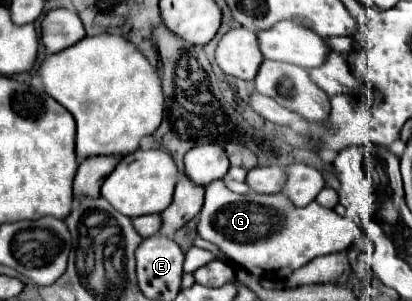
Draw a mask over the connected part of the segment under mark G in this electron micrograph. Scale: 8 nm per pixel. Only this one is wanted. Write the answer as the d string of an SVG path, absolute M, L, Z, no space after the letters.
M214 180L214 182L210 182L210 186L206 186L206 200L198 214L198 234L204 240L210 240L216 246L220 246L230 256L230 260L234 260L248 272L252 272L260 279L272 281L284 280L294 270L306 266L310 260L314 260L318 256L346 250L348 246L354 244L352 228L354 228L354 224L348 218L338 216L330 208L318 206L318 202L310 202L308 206L296 208L296 206L290 206L290 200L284 194L240 196L240 194L234 194L232 190L228 190L224 180Z

